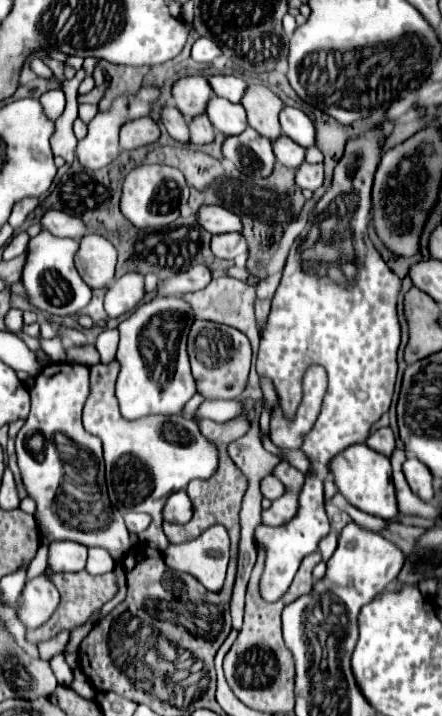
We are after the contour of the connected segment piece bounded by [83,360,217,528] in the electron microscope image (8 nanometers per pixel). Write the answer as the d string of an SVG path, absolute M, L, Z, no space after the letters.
M117 360L97 364L95 370L91 370L91 392L87 404L95 404L95 410L83 410L83 426L103 442L111 504L119 508L119 512L147 512L153 518L151 528L161 528L161 510L167 496L179 492L193 478L211 478L217 468L217 448L201 436L193 418L155 414L139 420L125 420L115 398L117 374Z

